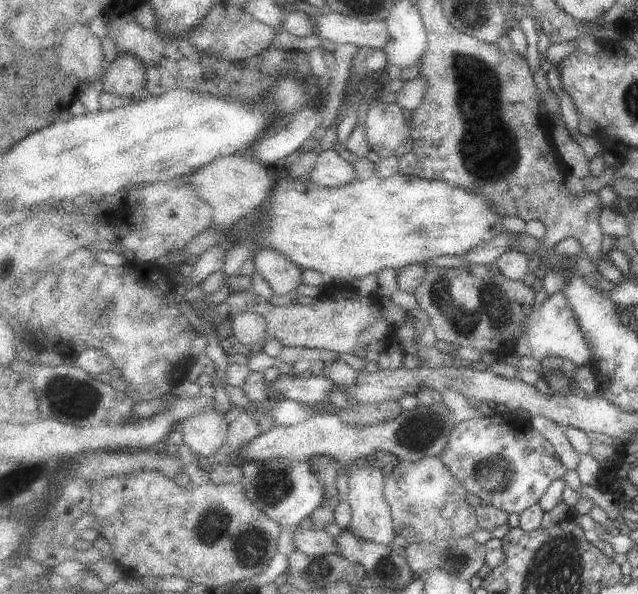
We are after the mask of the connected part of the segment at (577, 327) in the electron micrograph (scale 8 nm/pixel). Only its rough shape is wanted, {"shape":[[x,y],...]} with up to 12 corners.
{"shape":[[564,289],[534,309],[516,358],[592,365],[592,344]]}

